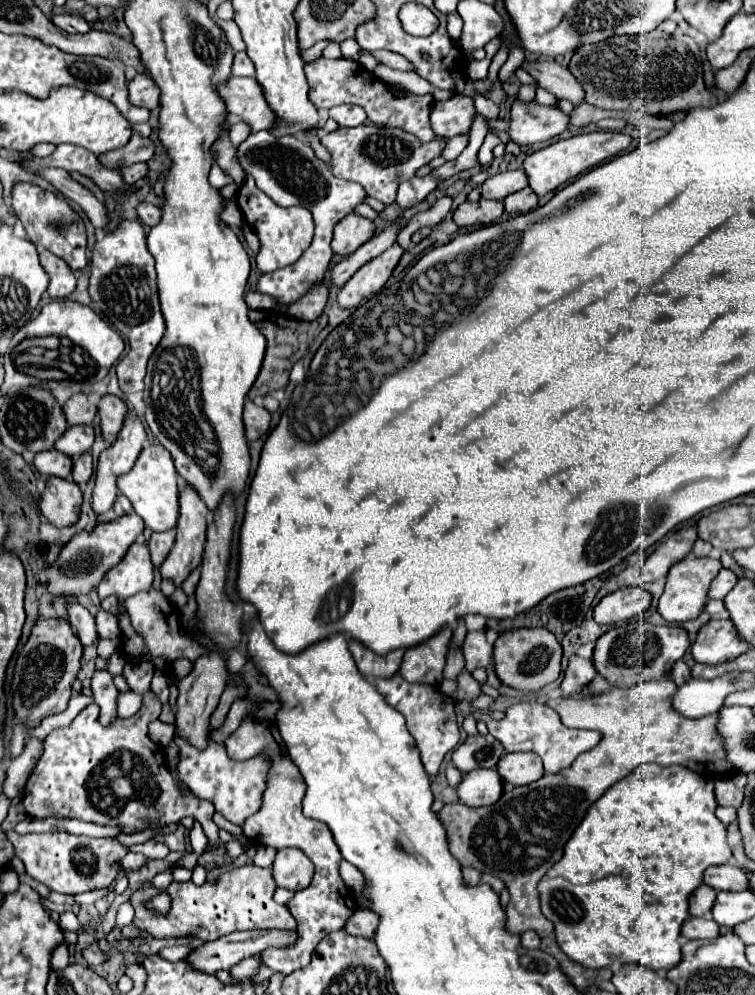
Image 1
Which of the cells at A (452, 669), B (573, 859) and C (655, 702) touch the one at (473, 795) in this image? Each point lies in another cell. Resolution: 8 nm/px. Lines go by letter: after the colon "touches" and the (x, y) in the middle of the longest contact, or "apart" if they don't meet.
A: apart
B: apart
C: touches (481, 806)

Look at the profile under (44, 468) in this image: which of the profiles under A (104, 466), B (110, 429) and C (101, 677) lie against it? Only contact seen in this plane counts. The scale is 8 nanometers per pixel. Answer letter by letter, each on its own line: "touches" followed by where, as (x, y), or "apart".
A: apart
B: apart
C: apart

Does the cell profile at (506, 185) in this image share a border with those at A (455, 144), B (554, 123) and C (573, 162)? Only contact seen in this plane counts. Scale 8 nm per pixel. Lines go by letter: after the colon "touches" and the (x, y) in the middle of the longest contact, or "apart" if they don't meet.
A: apart
B: apart
C: touches (526, 175)

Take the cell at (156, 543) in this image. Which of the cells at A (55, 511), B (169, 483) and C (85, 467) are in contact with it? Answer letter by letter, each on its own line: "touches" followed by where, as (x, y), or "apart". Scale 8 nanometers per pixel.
A: apart
B: touches (163, 530)
C: apart

